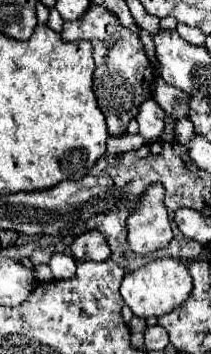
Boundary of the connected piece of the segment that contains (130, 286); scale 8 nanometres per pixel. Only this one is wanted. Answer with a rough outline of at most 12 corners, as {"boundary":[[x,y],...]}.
{"boundary":[[158,259],[122,279],[136,317],[180,307],[192,277],[178,259]]}

